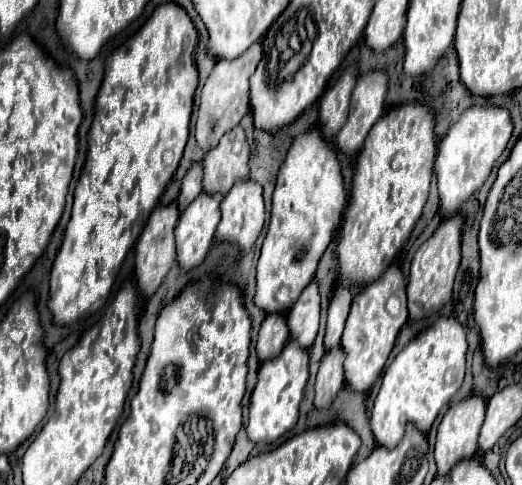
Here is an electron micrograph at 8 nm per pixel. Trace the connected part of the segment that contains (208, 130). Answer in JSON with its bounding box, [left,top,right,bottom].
[195,41,263,151]

